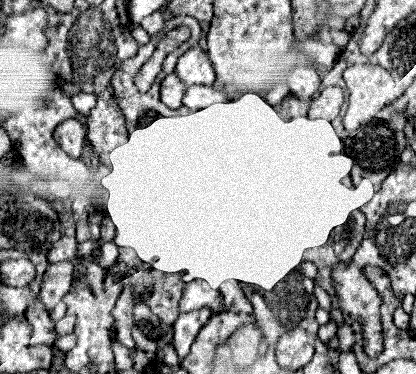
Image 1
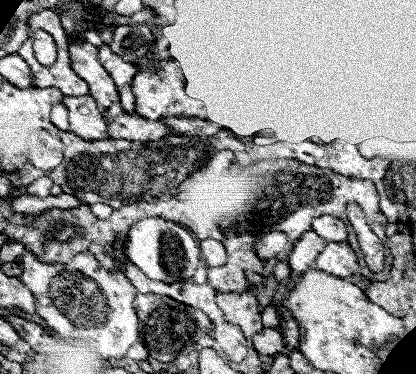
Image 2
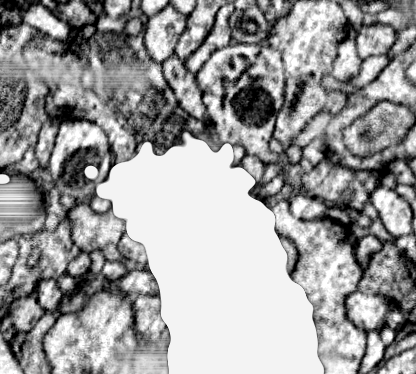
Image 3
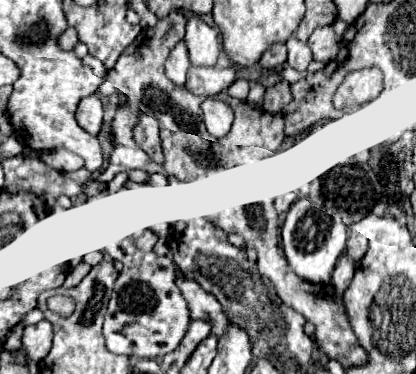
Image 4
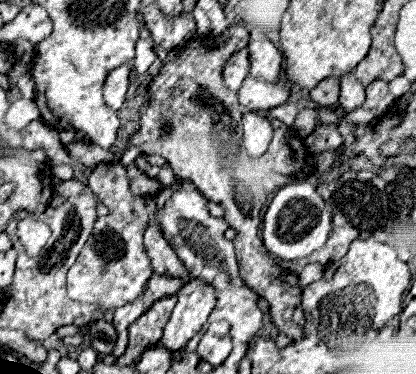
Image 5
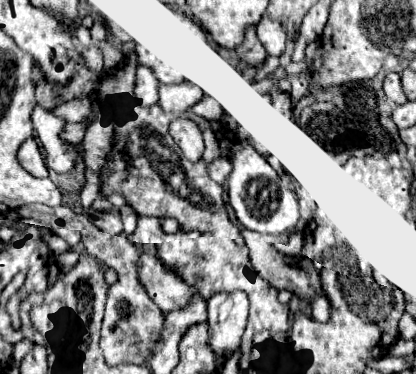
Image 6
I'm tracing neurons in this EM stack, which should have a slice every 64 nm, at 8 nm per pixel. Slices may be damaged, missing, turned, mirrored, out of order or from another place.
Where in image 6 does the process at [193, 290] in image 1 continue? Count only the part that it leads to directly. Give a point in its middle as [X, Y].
[132, 326]

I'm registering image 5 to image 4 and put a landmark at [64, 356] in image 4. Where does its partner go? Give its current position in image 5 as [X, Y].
[25, 290]

